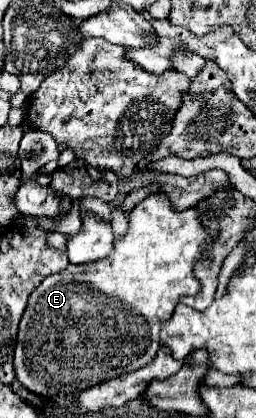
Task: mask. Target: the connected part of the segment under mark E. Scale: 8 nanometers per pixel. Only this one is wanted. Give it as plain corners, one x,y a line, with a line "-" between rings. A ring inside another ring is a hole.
164,193
142,199
128,213
128,231
114,241
110,257
82,265
68,265
62,273
46,277
30,293
16,339
16,381
30,393
56,399
148,365
160,347
160,325
172,317
178,299
200,291
200,281
192,275
192,265
200,259
206,243
214,241
214,237
216,233
210,233
198,221
196,209
174,211

